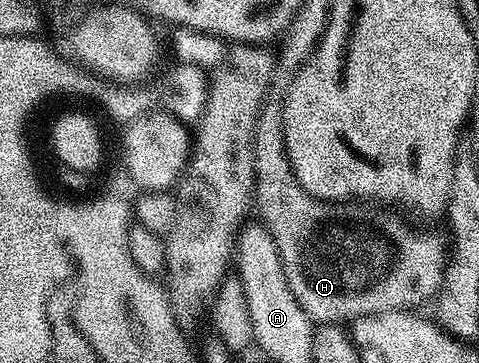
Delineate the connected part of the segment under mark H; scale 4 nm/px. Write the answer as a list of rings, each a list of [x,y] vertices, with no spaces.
[[[279,96],[268,97],[264,102],[261,112],[257,116],[257,128],[253,132],[253,160],[255,161],[255,197],[253,199],[254,213],[259,213],[258,221],[269,232],[269,236],[273,236],[273,240],[277,244],[277,252],[281,256],[281,264],[285,268],[285,280],[289,284],[289,288],[293,292],[293,296],[297,300],[297,304],[301,304],[303,311],[309,315],[312,323],[315,324],[350,324],[356,318],[364,318],[370,314],[384,314],[385,312],[393,312],[394,310],[414,311],[415,306],[419,306],[422,302],[430,303],[435,295],[439,292],[439,286],[443,283],[443,270],[447,266],[448,247],[435,234],[423,230],[418,234],[415,230],[410,230],[404,219],[398,213],[392,212],[387,208],[380,208],[375,204],[368,204],[363,200],[344,200],[341,202],[324,202],[321,198],[315,198],[309,192],[305,192],[305,188],[301,188],[301,184],[297,180],[297,176],[291,167],[291,161],[287,155],[287,145],[283,139],[283,99]]]

